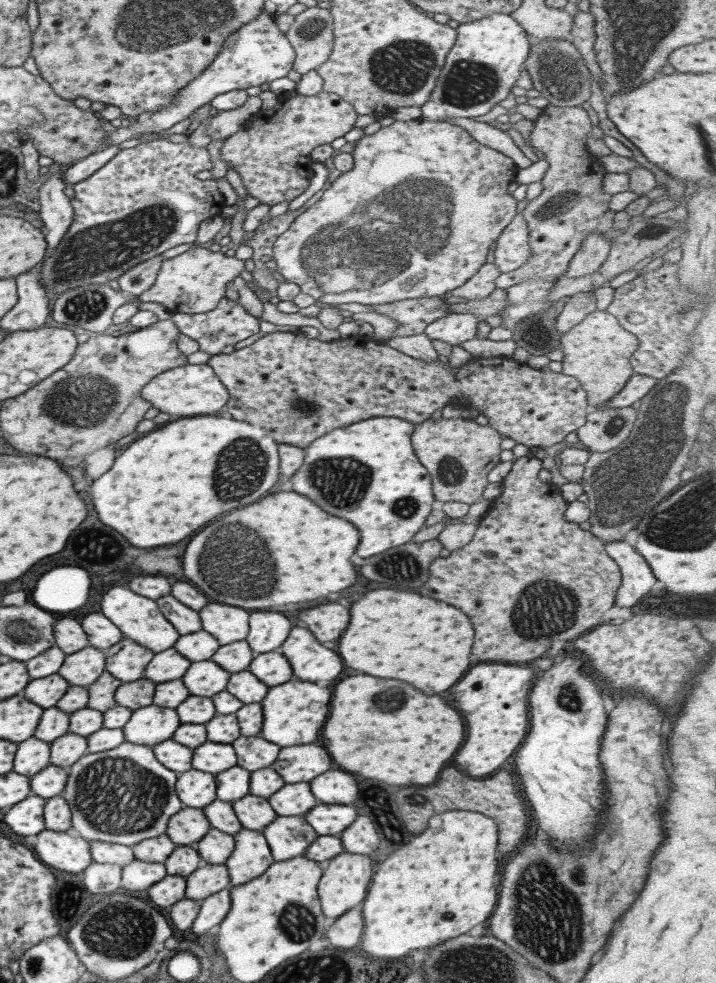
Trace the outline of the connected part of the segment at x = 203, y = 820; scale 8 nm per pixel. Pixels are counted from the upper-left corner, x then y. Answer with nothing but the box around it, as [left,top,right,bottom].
[165,807,211,846]

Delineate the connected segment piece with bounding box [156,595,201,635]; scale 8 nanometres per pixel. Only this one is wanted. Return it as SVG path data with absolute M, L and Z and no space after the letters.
M163 596L156 602L161 613L174 625L180 635L190 634L201 629L199 613L188 608L173 596Z

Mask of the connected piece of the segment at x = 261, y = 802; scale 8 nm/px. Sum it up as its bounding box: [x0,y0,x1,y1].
[232,794,277,830]

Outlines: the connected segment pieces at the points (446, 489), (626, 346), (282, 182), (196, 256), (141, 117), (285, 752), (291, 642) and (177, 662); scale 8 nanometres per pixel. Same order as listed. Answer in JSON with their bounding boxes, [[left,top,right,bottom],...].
[[412,418,503,505],[560,311,638,409],[220,90,358,207],[138,248,244,314],[106,8,294,147],[269,744,332,784],[279,628,344,682],[143,647,192,684]]

